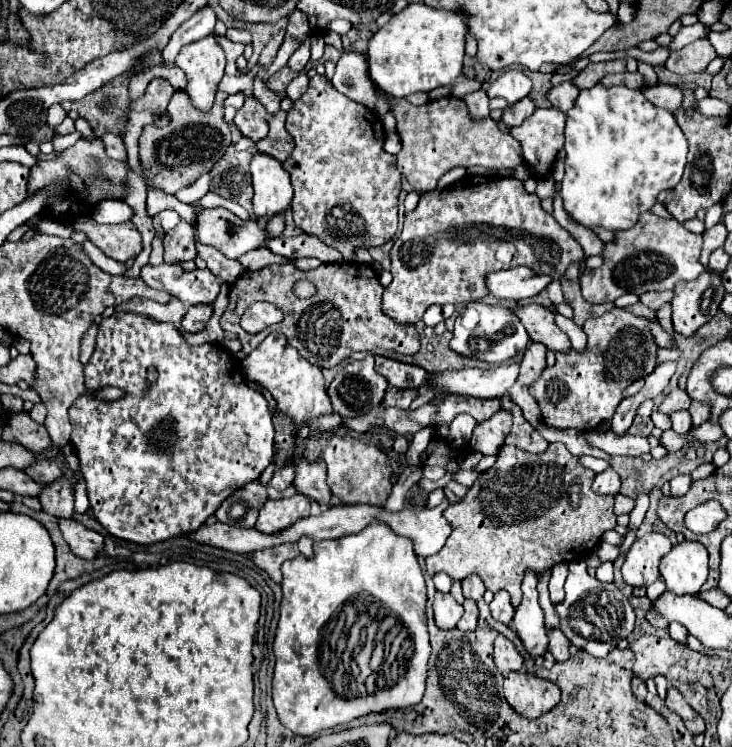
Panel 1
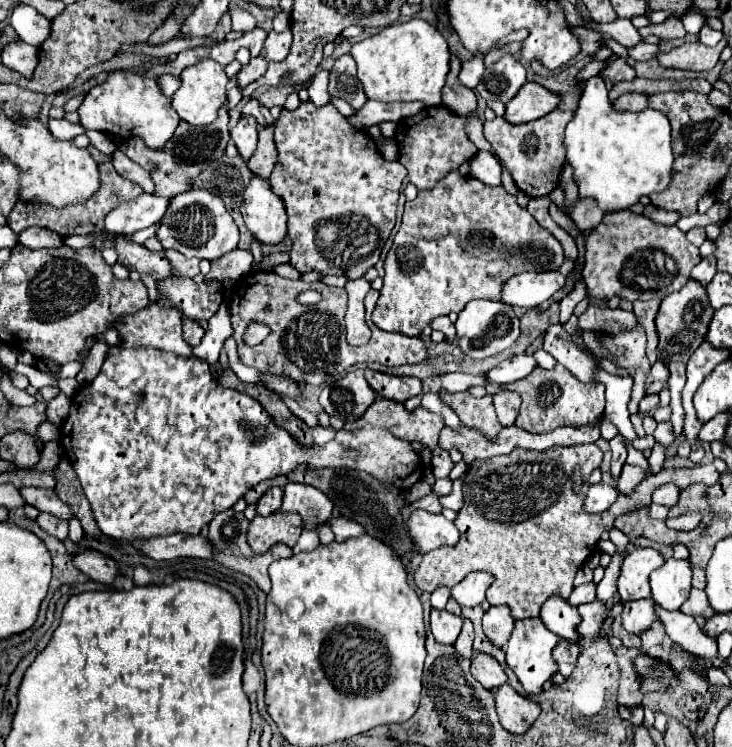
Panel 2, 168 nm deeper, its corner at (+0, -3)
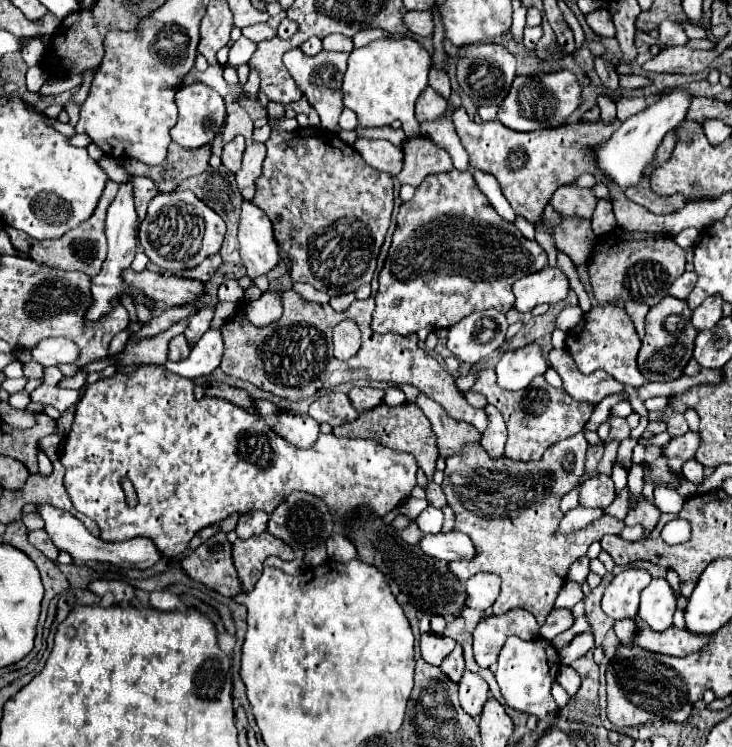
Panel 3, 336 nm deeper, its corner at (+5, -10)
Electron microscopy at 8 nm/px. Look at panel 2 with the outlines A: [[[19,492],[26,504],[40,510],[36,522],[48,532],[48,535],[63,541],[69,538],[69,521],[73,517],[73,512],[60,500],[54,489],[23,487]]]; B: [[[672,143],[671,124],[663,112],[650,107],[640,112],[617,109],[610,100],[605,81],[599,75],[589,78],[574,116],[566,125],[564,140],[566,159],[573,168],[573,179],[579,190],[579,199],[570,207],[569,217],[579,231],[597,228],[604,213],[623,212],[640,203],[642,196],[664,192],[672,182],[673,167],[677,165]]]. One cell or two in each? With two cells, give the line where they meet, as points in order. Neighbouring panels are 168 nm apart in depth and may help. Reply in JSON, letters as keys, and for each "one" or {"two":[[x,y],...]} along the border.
{"A":{"two":[[40,513],[47,511],[58,518],[68,521]]},"B":{"two":[[578,199],[590,198],[603,213]]}}

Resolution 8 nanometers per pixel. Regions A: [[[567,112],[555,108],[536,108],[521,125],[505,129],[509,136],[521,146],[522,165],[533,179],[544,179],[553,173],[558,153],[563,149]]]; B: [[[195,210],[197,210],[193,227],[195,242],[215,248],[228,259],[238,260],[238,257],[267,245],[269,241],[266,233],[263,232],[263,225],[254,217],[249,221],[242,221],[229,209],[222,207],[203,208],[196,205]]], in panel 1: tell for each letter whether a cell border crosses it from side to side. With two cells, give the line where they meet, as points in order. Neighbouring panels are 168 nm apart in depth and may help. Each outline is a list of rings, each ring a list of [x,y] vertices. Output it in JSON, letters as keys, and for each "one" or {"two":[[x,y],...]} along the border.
{"A":"one","B":"one"}

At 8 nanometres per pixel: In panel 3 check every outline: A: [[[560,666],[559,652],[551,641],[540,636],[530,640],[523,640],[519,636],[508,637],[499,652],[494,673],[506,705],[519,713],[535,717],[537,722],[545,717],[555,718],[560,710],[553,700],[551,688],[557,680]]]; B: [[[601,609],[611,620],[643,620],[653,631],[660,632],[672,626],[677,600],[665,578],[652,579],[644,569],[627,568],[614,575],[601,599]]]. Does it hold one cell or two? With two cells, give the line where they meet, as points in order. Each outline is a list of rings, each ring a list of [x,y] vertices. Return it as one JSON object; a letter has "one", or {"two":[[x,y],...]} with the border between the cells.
{"A":"one","B":{"two":[[652,579],[639,594],[638,617]]}}

